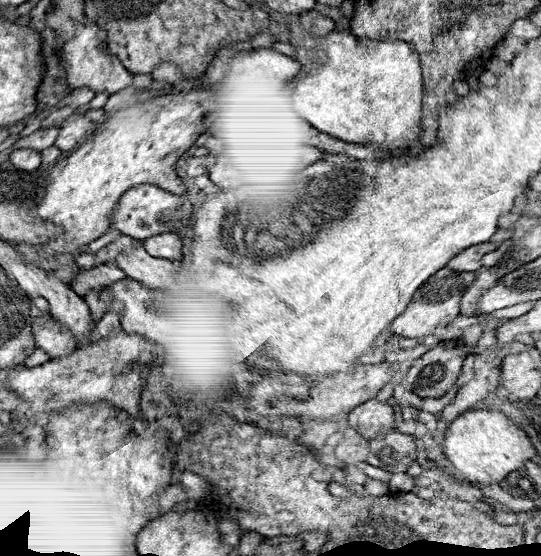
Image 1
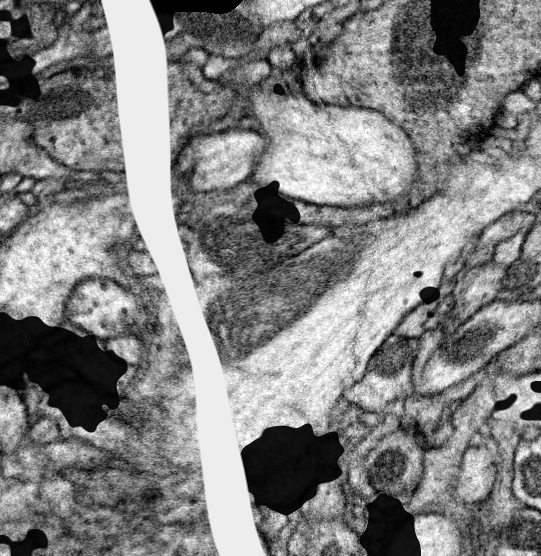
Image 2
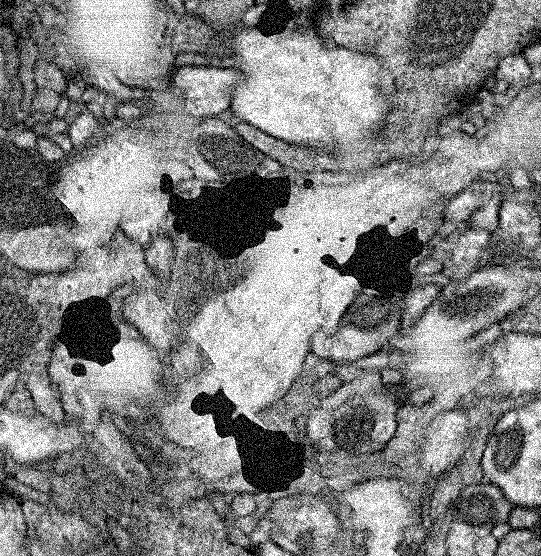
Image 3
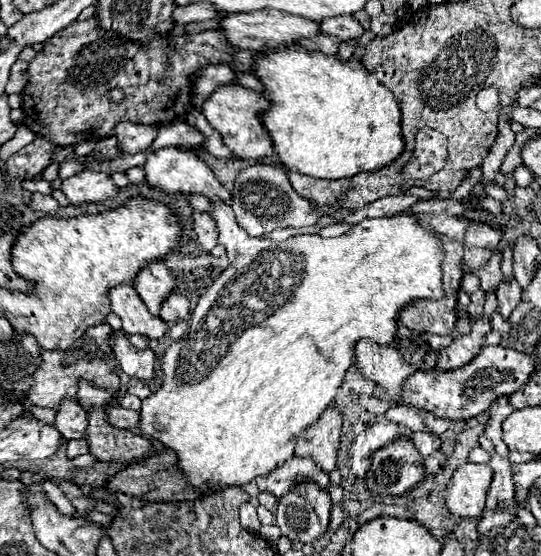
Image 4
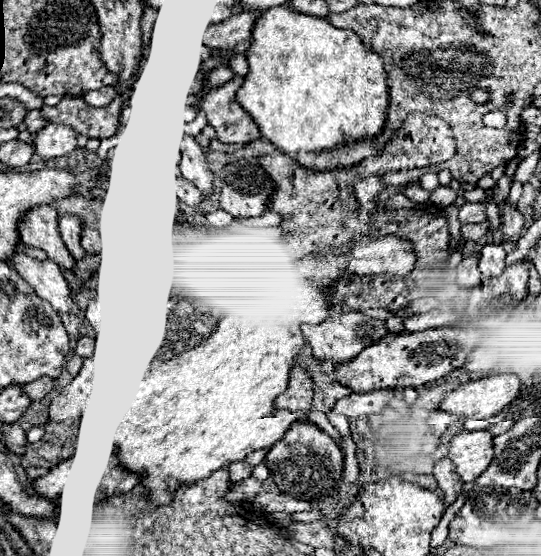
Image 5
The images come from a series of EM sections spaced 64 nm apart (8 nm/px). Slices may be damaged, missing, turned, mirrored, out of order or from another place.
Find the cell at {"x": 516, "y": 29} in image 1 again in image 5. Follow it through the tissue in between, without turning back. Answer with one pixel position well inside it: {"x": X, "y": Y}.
{"x": 532, "y": 116}

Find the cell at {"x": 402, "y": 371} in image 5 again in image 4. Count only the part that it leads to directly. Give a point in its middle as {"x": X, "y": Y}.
{"x": 463, "y": 395}

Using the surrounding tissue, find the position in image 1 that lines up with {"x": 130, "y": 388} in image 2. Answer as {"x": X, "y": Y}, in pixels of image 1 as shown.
{"x": 169, "y": 281}

